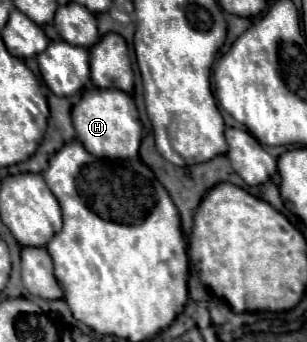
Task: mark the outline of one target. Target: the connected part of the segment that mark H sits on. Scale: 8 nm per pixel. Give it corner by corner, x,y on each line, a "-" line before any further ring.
89,88
73,106
73,126
77,140
101,158
137,158
141,144
141,122
129,94
115,88

